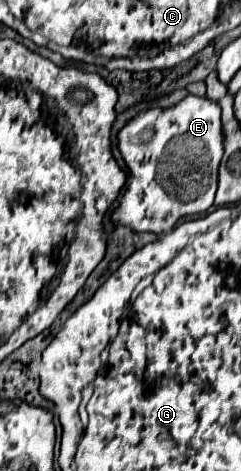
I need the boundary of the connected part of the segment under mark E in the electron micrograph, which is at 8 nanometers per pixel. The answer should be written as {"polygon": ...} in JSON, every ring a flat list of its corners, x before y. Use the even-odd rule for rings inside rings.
{"polygon":[[187,94,181,102,169,108,149,108,129,120,119,130,117,138,123,160,131,172,131,182,127,184,119,206,111,214,111,222,115,226,165,236,185,216,203,214,213,206,217,190,217,168,223,158,225,144,221,106,217,100],[147,126,155,128,155,138,149,144,139,144,137,136]]}

